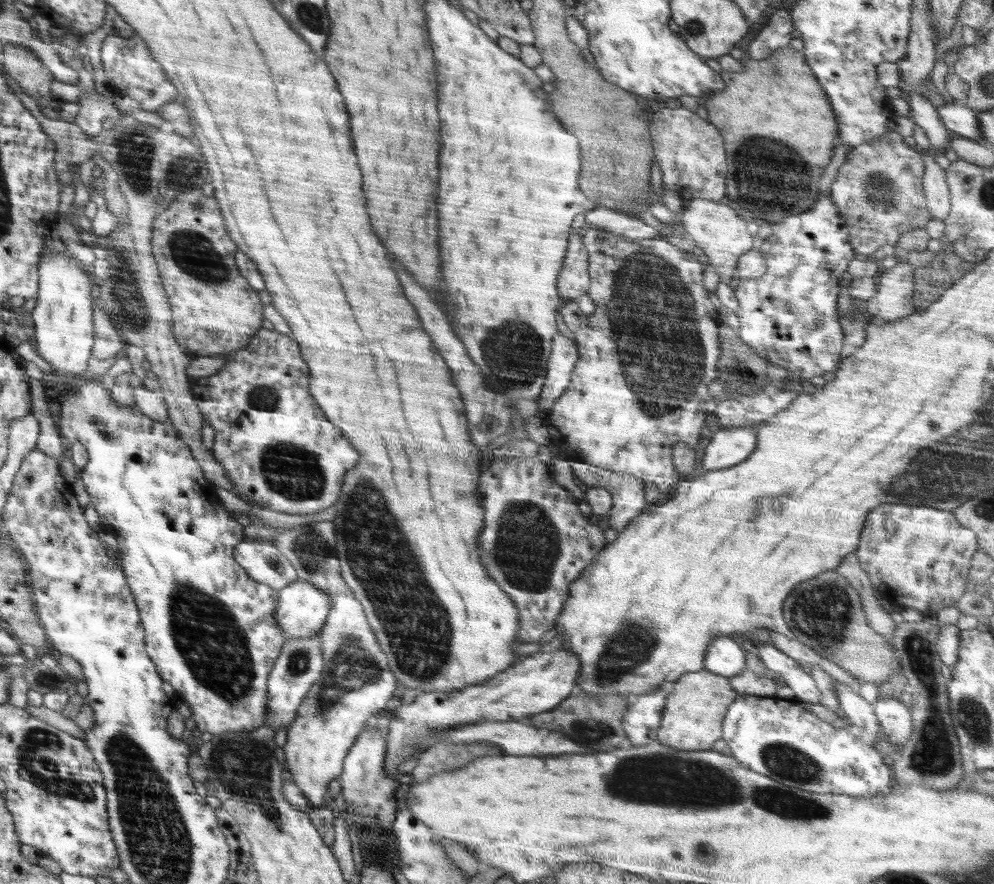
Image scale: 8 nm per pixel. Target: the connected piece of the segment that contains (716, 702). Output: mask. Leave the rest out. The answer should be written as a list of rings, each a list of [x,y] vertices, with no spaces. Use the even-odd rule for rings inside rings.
[[[704,668],[683,674],[674,682],[674,690],[666,698],[666,712],[662,712],[657,741],[680,750],[712,749],[713,744],[722,739],[722,722],[726,710],[738,697],[730,685],[729,677],[714,674]]]

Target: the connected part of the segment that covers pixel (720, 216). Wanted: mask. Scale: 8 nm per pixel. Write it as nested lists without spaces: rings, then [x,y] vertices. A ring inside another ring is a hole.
[[[692,199],[687,202],[681,219],[686,235],[691,237],[707,256],[709,264],[719,276],[719,282],[730,284],[739,258],[753,248],[753,235],[746,227],[747,222],[736,216],[730,206],[706,199]]]

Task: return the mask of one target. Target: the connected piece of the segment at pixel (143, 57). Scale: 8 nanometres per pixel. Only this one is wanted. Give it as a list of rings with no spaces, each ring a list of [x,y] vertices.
[[[108,35],[101,46],[102,66],[110,81],[114,95],[128,96],[139,104],[139,108],[157,112],[164,104],[173,102],[179,97],[178,90],[168,81],[164,70],[140,36],[124,39],[121,36]]]

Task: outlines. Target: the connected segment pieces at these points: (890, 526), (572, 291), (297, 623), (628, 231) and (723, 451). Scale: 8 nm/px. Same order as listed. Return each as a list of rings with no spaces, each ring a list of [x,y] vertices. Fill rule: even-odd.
[[[894,503],[880,505],[870,510],[859,537],[860,545],[855,551],[860,567],[868,574],[872,587],[893,606],[919,610],[924,614],[935,615],[956,601],[966,592],[969,570],[973,555],[978,551],[976,534],[961,526],[951,511],[940,510],[926,505],[906,505]]]
[[[578,229],[570,230],[568,248],[557,282],[558,294],[563,298],[563,304],[576,302],[589,289],[588,251],[582,240]]]
[[[297,581],[277,594],[276,622],[288,640],[312,638],[326,622],[330,611],[330,598],[314,589],[308,582]]]
[[[606,207],[594,208],[586,212],[586,222],[588,224],[584,226],[598,227],[598,229],[630,240],[661,236],[658,228],[644,223],[640,217],[630,216],[628,213],[620,213]]]
[[[757,425],[715,428],[705,448],[702,470],[725,469],[746,460],[757,448]]]

